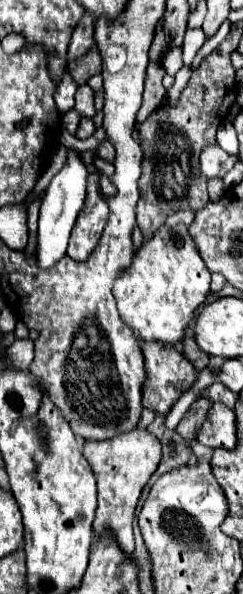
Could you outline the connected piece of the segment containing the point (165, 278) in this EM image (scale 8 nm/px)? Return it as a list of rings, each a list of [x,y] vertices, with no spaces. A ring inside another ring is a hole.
[[[162,224],[154,238],[134,252],[134,262],[114,280],[114,298],[126,326],[138,332],[140,340],[160,340],[176,344],[182,340],[184,328],[190,324],[194,310],[206,302],[210,292],[210,272],[198,254],[198,248],[188,234],[188,226],[178,224],[168,228]]]

